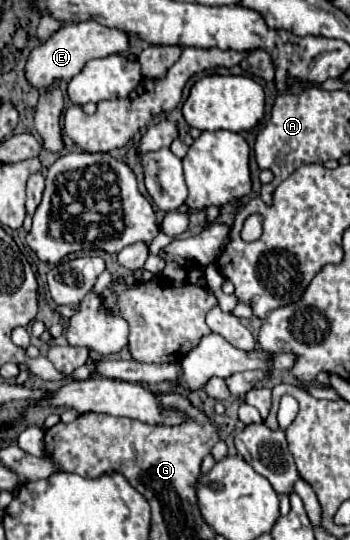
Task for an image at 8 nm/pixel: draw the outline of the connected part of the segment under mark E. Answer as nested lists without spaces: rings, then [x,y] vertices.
[[[96,21],[68,23],[60,27],[50,39],[40,43],[34,51],[30,51],[30,59],[26,59],[24,75],[32,87],[48,89],[56,81],[70,81],[74,75],[80,73],[86,61],[96,57],[108,57],[114,53],[126,53],[126,49],[128,49],[128,35],[120,29],[110,29]]]

